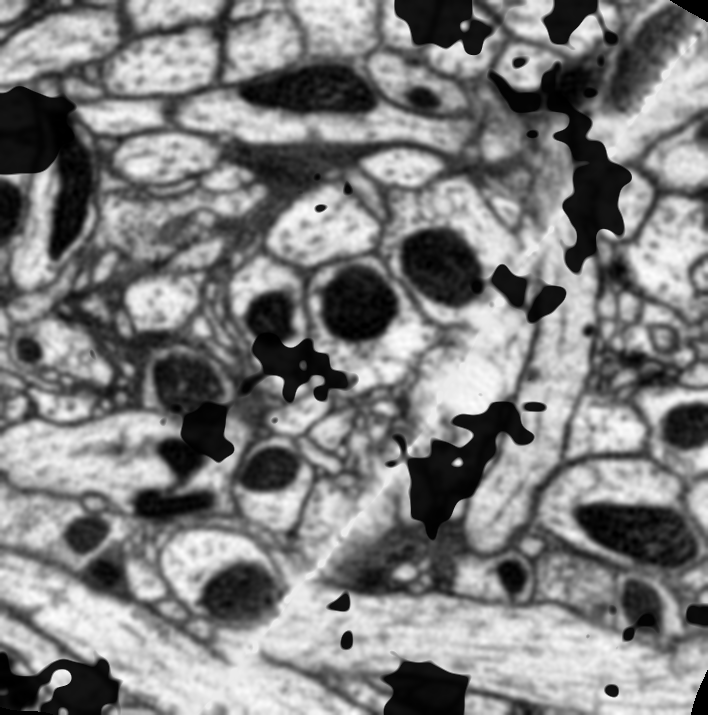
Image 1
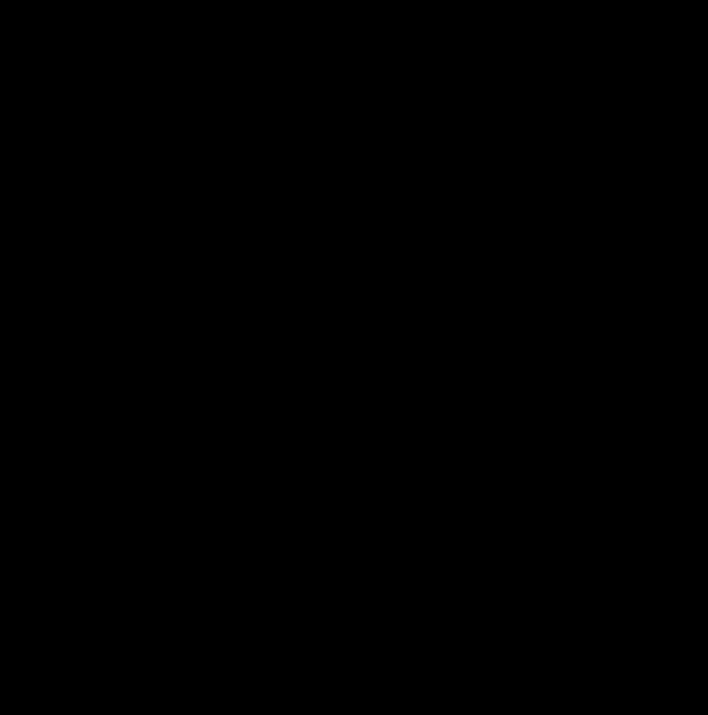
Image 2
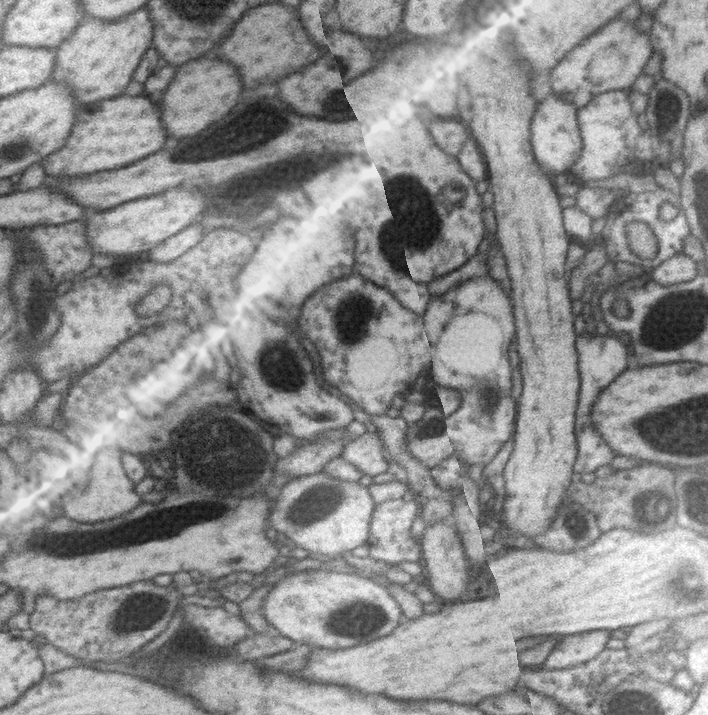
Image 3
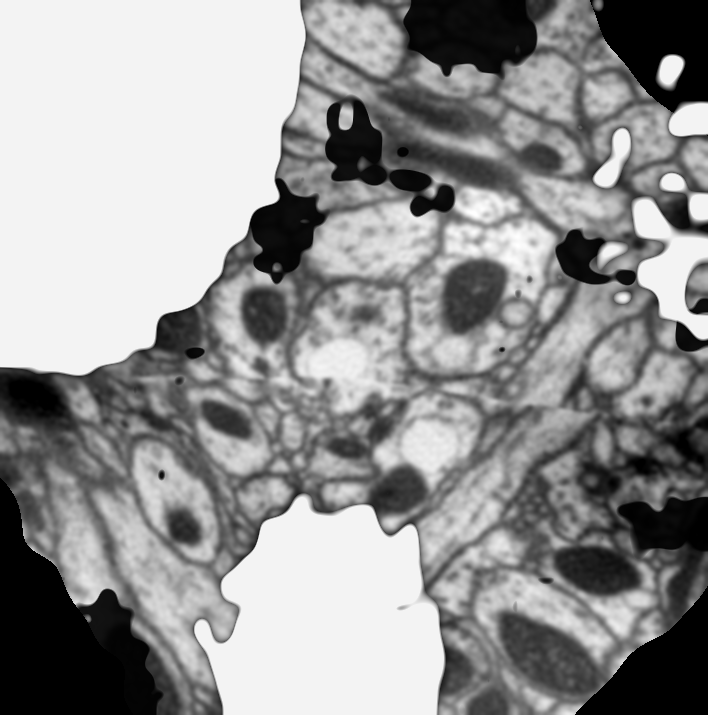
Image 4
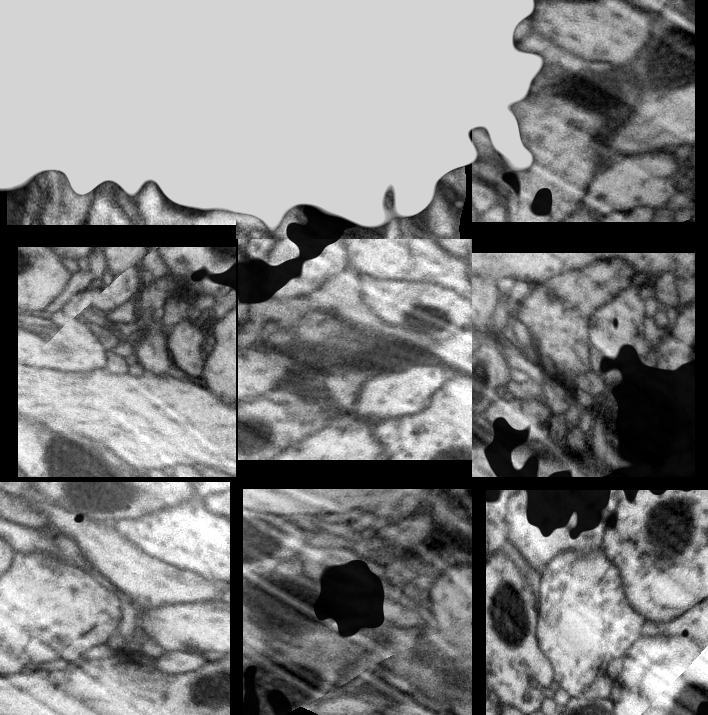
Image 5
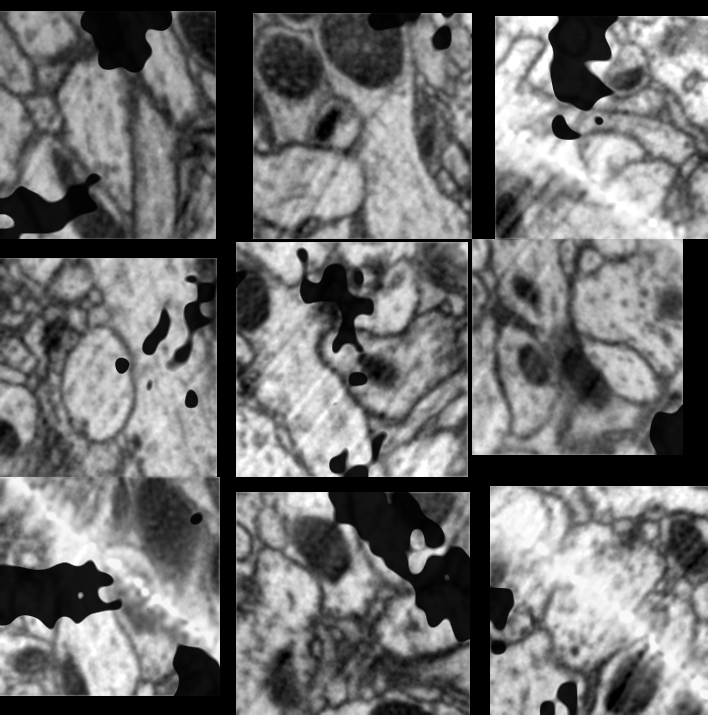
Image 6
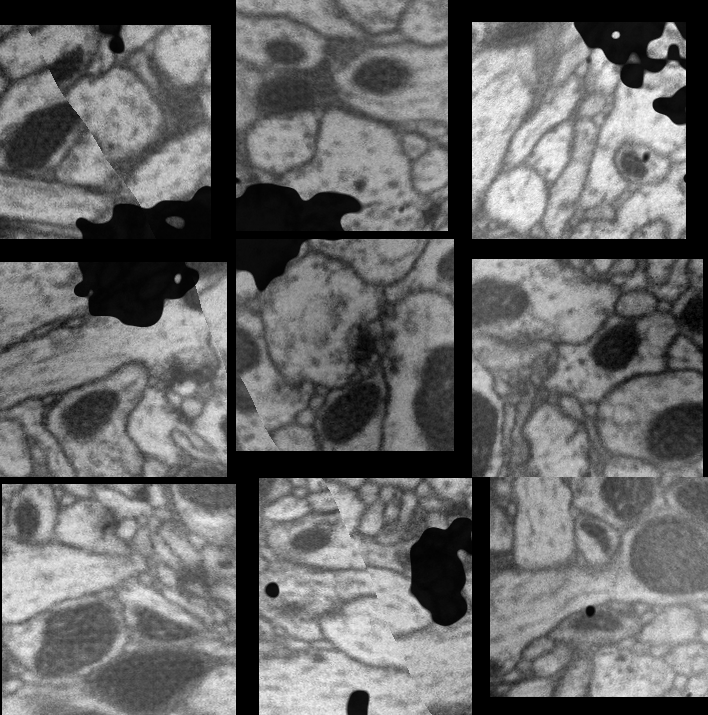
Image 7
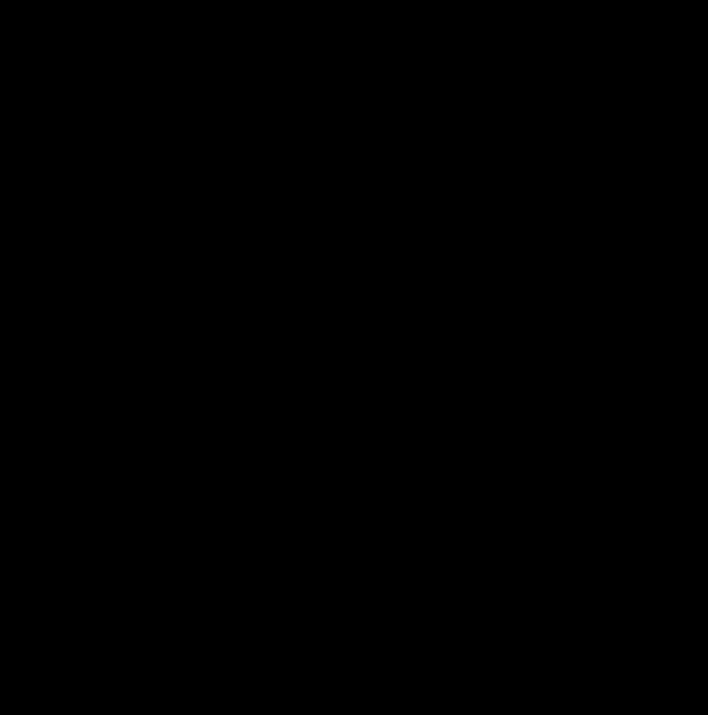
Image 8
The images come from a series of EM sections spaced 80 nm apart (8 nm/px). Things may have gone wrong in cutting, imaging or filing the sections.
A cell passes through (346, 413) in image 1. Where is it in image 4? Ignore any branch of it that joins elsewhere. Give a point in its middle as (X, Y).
(291, 433)

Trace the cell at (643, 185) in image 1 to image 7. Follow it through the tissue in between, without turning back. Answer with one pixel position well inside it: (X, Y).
(515, 196)

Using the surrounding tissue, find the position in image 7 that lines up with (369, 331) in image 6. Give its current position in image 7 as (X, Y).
(137, 403)

